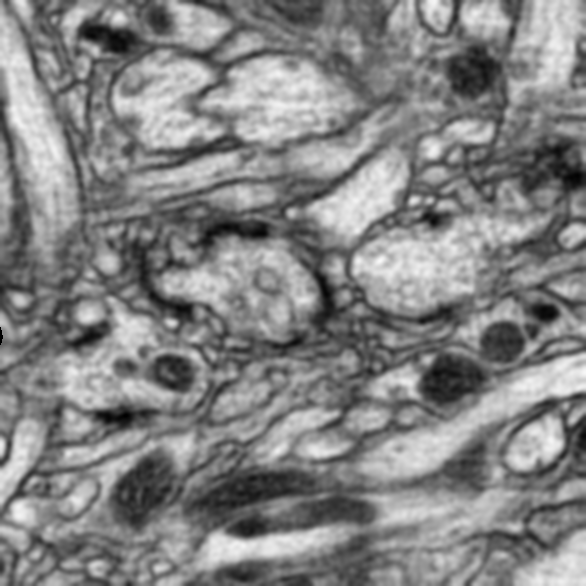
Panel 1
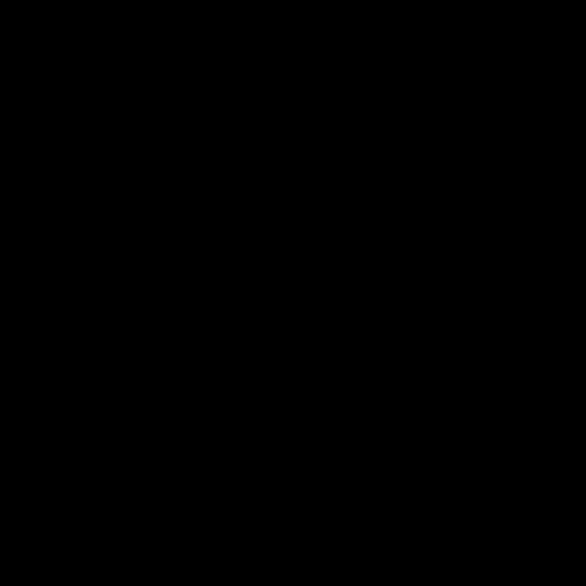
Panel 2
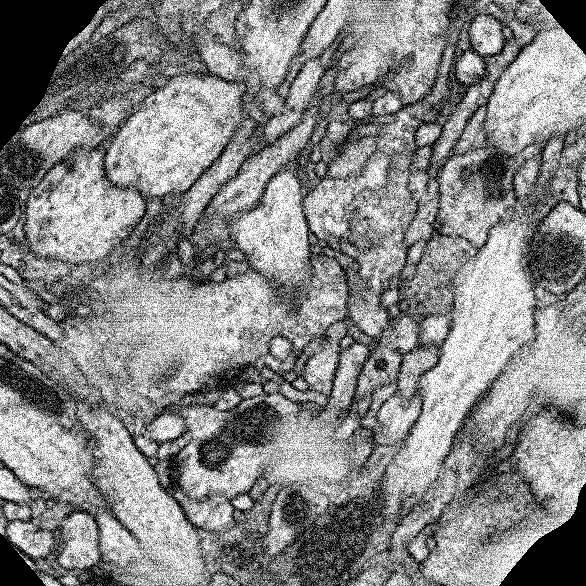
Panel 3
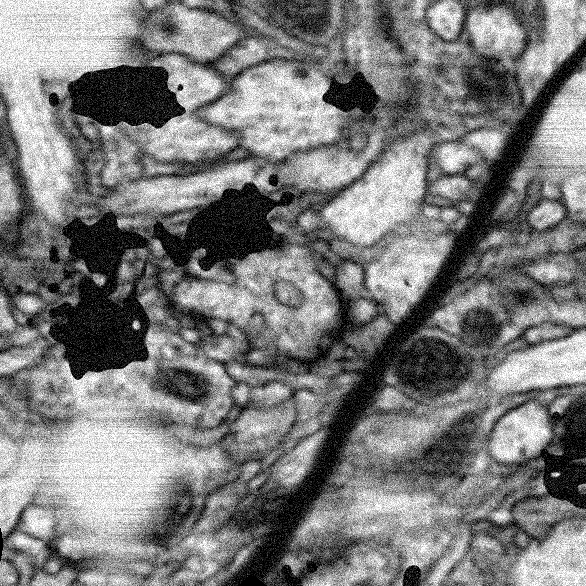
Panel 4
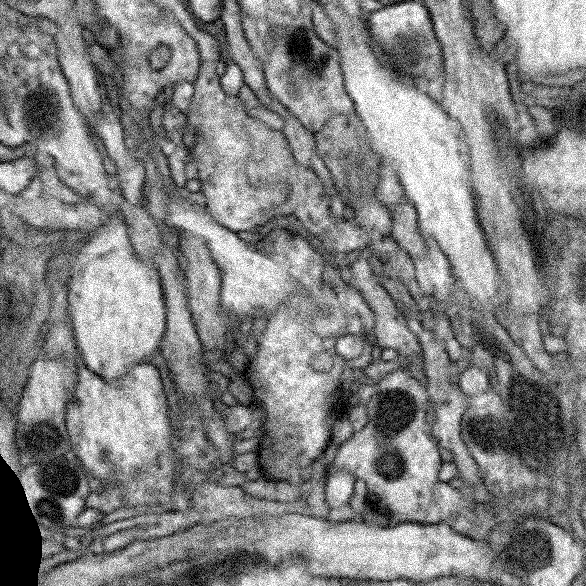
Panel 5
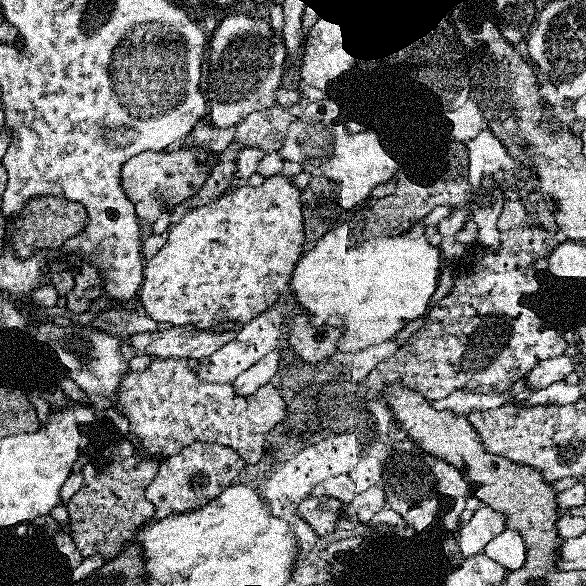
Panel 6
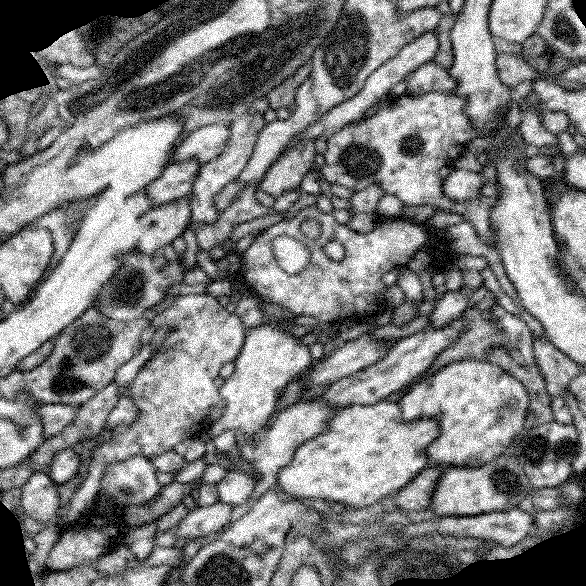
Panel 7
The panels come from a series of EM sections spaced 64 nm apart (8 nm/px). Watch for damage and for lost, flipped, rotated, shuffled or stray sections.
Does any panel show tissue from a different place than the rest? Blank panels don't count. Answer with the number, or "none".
6

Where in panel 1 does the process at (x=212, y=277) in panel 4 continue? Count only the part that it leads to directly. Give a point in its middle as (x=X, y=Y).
(x=183, y=253)

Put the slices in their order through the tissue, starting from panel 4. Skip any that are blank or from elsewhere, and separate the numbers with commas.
4, 1, 7, 5, 3

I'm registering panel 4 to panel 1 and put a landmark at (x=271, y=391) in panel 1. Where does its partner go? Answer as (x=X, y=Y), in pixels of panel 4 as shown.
(x=298, y=410)

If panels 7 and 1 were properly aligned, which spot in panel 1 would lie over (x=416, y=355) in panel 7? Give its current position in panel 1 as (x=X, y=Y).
(x=199, y=171)

